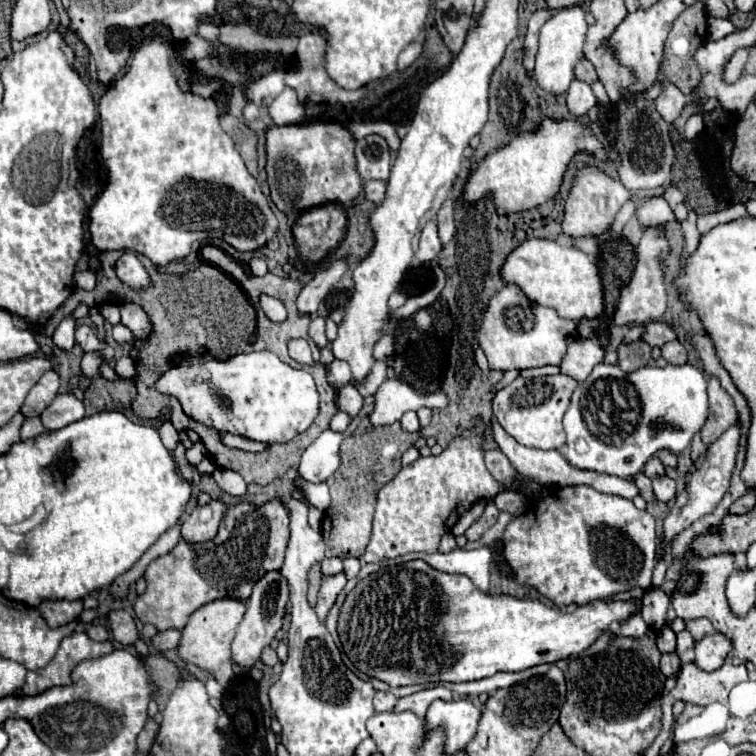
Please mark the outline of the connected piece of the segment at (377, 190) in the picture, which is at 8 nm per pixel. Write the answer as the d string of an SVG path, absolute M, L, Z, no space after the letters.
M370 180L370 182L364 184L364 198L368 202L380 204L380 200L384 200L384 188L386 188L386 182L382 182L382 180Z

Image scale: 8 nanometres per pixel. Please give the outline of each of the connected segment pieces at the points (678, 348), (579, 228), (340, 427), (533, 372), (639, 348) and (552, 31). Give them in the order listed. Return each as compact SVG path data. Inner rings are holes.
M672 340L672 342L664 344L662 356L666 358L668 364L684 364L686 362L686 348L678 340Z
M584 168L576 178L570 196L566 200L566 216L562 222L562 234L572 238L598 238L606 234L614 222L616 212L630 198L630 192L608 174L596 168Z
M336 412L334 418L332 418L332 422L330 422L330 430L334 430L334 432L344 432L350 422L352 422L352 418L350 418L348 414Z
M542 366L539 368L521 370L520 376L524 378L537 378L546 375L555 375L560 372L558 366Z
M644 342L622 344L618 350L620 350L618 366L624 368L624 372L634 372L636 368L648 366L648 362L650 362L650 346Z
M572 6L572 8L564 8L564 10L554 12L554 16L542 26L534 78L546 92L562 94L568 90L570 82L574 80L574 72L572 72L574 64L584 58L582 46L584 46L586 30L588 30L588 24L586 24L584 10L580 6Z

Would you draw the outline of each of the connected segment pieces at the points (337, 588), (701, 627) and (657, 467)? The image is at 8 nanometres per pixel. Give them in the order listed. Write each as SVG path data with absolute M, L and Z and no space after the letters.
M338 574L338 576L324 576L322 580L322 588L320 588L320 594L318 594L318 604L316 604L316 614L322 622L326 622L326 616L330 612L330 608L334 606L338 594L344 590L346 586L346 576L344 574Z
M698 618L698 620L688 620L686 622L686 630L694 636L694 640L702 640L706 634L714 632L714 626L706 618Z
M652 458L652 460L648 460L648 464L644 466L644 474L646 474L648 478L660 478L660 476L666 476L666 468L664 468L664 464L662 464L658 458Z

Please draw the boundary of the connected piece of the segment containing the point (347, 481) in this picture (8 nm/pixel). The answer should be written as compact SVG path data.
M398 422L376 426L362 436L346 436L340 446L340 468L326 480L332 504L322 520L326 556L360 558L372 536L372 518L378 490L402 470L402 454L414 446L420 432L404 432Z

